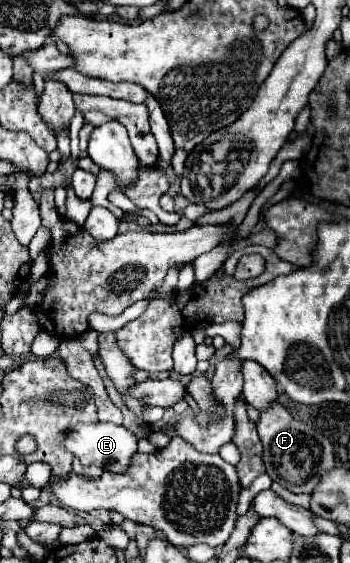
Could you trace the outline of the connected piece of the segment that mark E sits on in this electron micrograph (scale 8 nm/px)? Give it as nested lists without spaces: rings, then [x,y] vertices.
[[[97,422],[97,424],[77,424],[73,430],[69,430],[63,438],[63,446],[67,452],[71,452],[73,456],[77,456],[85,466],[95,464],[101,468],[111,468],[113,472],[123,472],[129,462],[131,456],[137,452],[137,436],[133,432],[129,432],[125,426],[117,426],[117,424],[105,424],[105,422]]]

